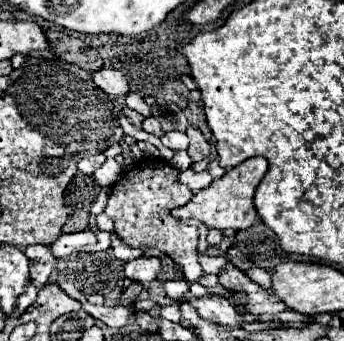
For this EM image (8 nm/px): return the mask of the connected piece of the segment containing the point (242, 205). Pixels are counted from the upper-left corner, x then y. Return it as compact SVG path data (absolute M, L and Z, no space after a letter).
M250 157L248 161L240 163L238 167L228 169L220 179L216 179L210 187L198 191L188 205L172 209L172 217L176 219L198 219L206 227L222 229L222 231L240 231L248 229L256 221L256 207L254 207L254 191L262 181L268 169L268 161L264 157Z

